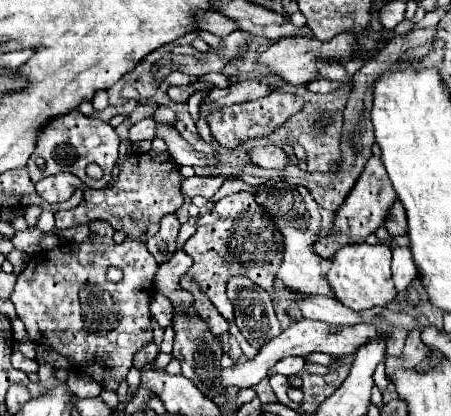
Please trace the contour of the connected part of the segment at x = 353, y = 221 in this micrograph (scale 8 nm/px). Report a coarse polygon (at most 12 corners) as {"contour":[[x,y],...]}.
{"contour":[[372,156],[316,252],[364,242],[394,204],[380,156]]}

